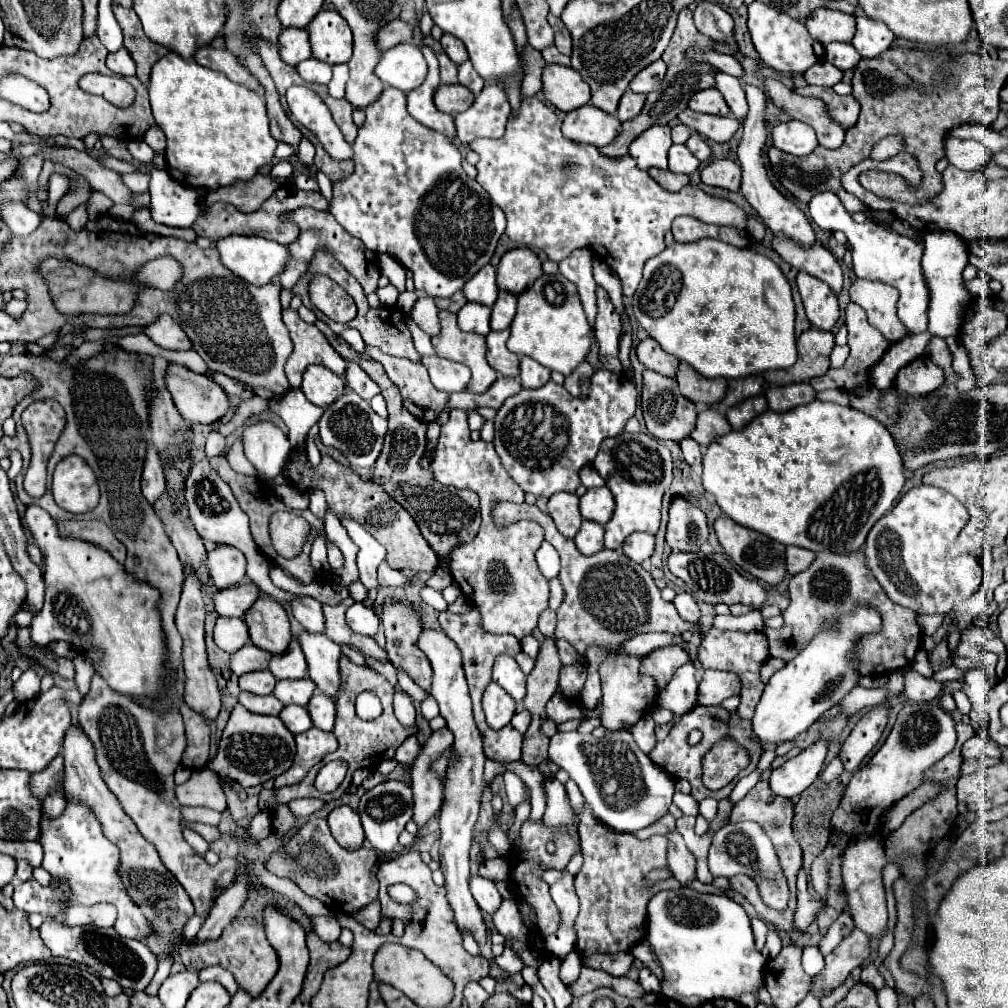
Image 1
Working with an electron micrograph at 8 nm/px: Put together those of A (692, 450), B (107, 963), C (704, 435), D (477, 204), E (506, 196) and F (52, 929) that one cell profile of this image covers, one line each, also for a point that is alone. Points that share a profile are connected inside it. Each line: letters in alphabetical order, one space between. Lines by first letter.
A
B F
C
D
E

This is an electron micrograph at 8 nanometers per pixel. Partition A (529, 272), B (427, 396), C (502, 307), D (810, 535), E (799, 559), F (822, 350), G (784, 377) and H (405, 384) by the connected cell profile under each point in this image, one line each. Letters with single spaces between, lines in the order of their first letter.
A
B H
C
D
E
F G

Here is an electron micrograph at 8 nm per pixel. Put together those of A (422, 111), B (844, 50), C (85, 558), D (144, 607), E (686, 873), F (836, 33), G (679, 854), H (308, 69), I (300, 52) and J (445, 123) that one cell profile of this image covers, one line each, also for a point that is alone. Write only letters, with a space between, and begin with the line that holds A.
A J
B
C D
E G
F
H
I

